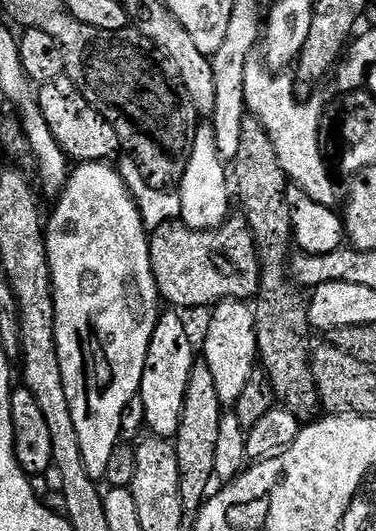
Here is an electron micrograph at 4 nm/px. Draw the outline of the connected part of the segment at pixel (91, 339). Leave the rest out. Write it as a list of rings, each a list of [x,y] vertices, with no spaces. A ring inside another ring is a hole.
[[[108,162],[79,163],[70,173],[62,195],[55,203],[55,210],[47,217],[44,229],[46,232],[46,251],[50,261],[50,279],[54,281],[54,335],[56,348],[60,356],[60,372],[64,380],[64,392],[68,396],[68,404],[72,408],[72,421],[76,423],[76,436],[79,437],[80,456],[84,460],[85,471],[91,479],[101,481],[105,479],[110,455],[120,442],[120,418],[129,400],[139,397],[144,376],[144,364],[148,356],[148,348],[152,340],[152,332],[158,322],[160,313],[160,299],[152,276],[149,235],[143,224],[140,209],[132,193],[130,193],[119,171]]]

